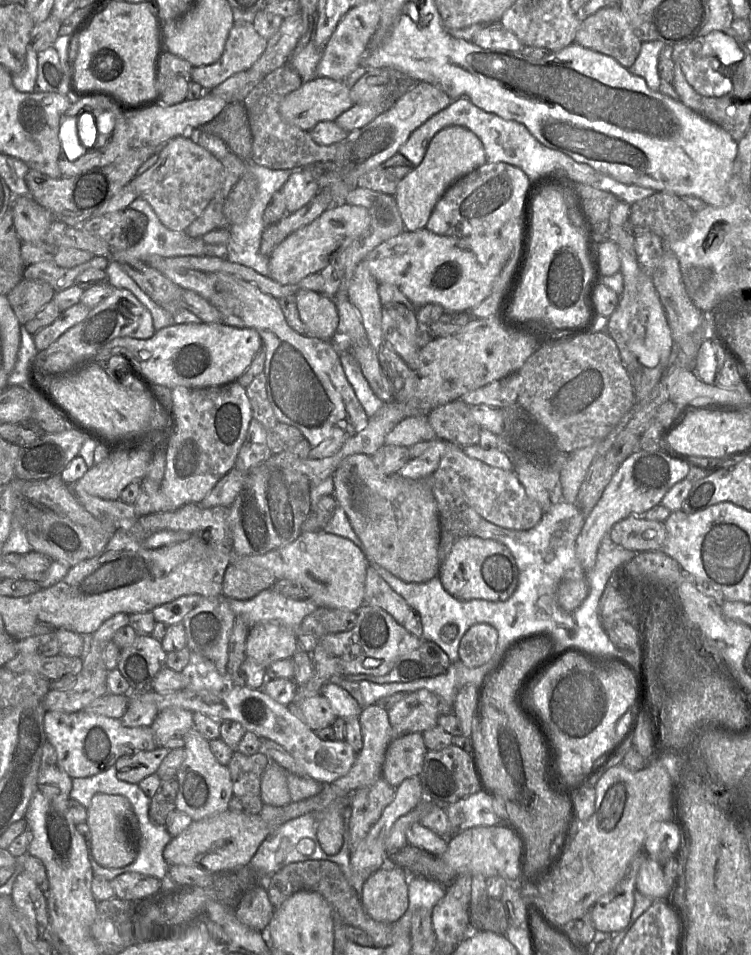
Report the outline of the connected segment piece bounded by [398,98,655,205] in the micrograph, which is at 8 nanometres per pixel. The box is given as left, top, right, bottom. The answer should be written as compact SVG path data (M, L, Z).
M465 98L451 100L447 107L414 130L408 140L399 148L398 152L405 156L414 167L418 166L424 159L428 146L437 132L448 126L463 126L473 132L482 142L486 162L503 162L513 165L520 168L529 179L548 171L560 170L576 183L610 192L628 205L655 193L651 188L621 183L606 174L596 171L587 164L576 162L560 151L544 146L519 122L506 120L496 114L486 112Z

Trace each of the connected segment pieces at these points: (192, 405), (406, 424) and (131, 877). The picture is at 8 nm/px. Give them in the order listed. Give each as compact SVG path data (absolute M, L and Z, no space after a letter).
M238 381L197 389L176 386L171 390L176 428L165 451L165 475L161 487L178 509L188 503L199 503L234 467L253 412L247 390Z
M414 416L399 421L385 437L385 445L410 447L417 442L432 440L436 434L426 416Z
M138 873L122 874L110 884L116 898L134 902L154 899L155 893L161 889L161 880Z

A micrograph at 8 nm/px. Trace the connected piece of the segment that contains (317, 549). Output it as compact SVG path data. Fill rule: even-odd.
M322 530L301 533L294 542L263 555L237 557L233 552L233 560L237 558L247 558L251 564L268 569L274 574L276 580L288 579L300 584L307 591L308 598L317 606L356 612L363 605L368 567L367 557L354 542L347 538L326 533Z

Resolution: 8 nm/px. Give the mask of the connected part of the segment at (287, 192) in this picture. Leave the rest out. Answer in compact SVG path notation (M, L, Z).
M307 168L296 170L280 189L286 201L287 213L307 205L319 191L319 185Z

